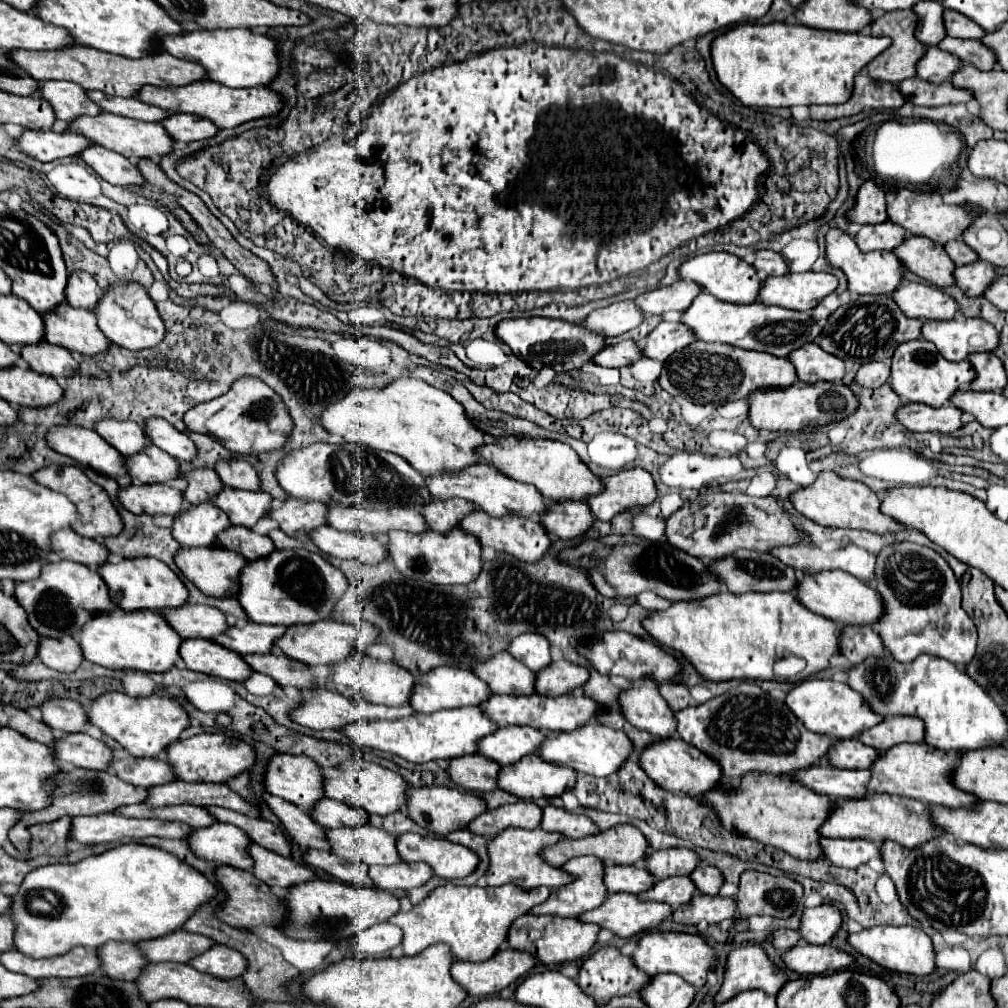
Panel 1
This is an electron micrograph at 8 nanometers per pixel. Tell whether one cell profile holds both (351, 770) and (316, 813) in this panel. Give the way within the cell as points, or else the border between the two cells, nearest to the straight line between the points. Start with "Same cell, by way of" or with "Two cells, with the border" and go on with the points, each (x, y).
Two cells, with the border (324, 796), (340, 801), (345, 805), (363, 809), (368, 815)

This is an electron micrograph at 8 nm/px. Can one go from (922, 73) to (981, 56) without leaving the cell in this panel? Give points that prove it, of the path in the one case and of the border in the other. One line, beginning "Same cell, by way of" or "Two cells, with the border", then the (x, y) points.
Two cells, with the border (937, 46), (944, 52), (947, 51), (947, 53), (951, 53), (951, 55), (958, 57), (962, 61), (962, 64)

